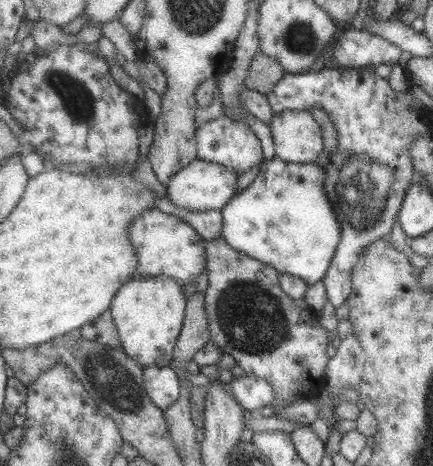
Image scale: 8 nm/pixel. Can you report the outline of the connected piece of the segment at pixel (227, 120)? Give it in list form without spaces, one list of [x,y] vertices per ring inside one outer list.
[[[222,115],[197,127],[195,135],[197,158],[220,164],[230,172],[243,174],[264,162],[265,156],[263,155],[260,139],[247,122]]]

